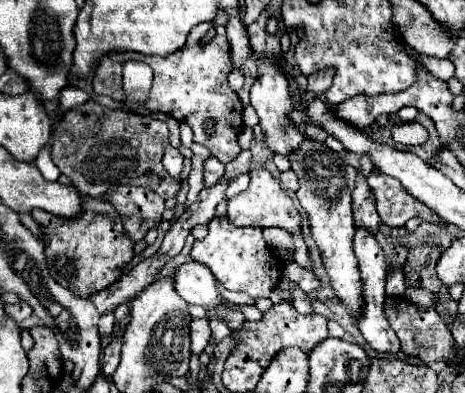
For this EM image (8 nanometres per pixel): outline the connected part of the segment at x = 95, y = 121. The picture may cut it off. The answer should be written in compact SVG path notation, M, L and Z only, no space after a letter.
M90 99L62 117L54 127L50 145L54 165L62 175L70 177L82 195L102 197L108 189L118 185L142 185L162 199L176 197L180 191L180 181L172 179L162 165L162 155L168 147L168 127L150 115L112 111Z

